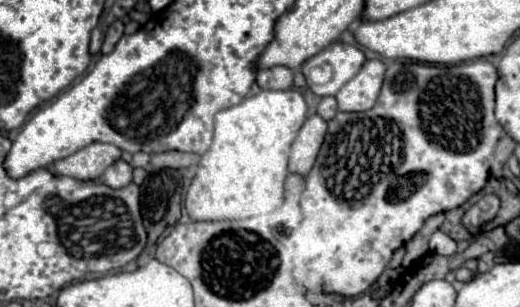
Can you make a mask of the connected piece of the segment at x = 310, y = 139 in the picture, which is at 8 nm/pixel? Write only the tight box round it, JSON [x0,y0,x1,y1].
[290,114,326,176]

